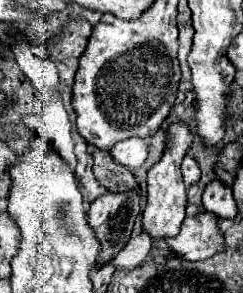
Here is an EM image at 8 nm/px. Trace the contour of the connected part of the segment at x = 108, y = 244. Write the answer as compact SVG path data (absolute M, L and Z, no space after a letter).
M128 188L126 192L108 192L90 204L88 224L102 244L98 266L112 260L130 240L134 222L140 214L140 200L140 188Z

